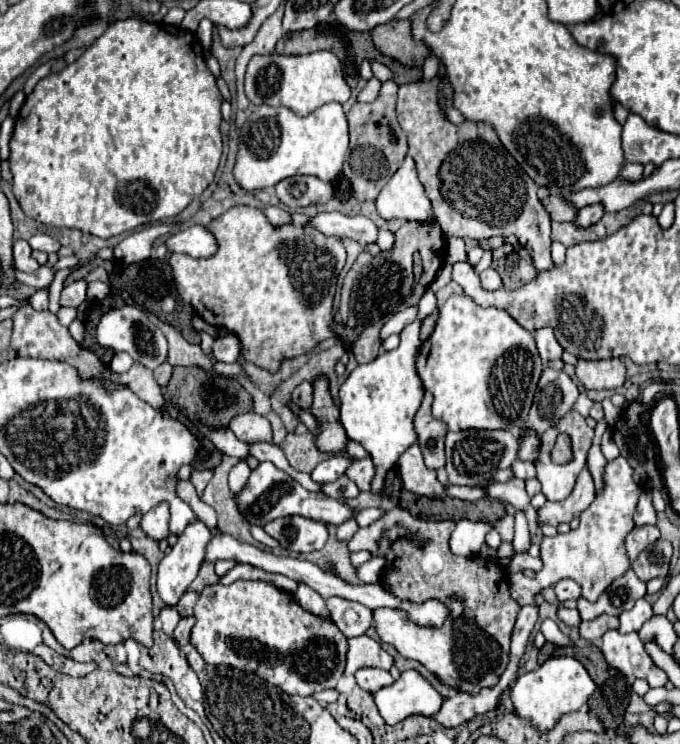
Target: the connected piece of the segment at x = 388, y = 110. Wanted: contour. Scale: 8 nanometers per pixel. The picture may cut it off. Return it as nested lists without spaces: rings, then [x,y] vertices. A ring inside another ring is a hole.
[[[393,80],[383,82],[379,96],[371,104],[357,102],[349,114],[349,134],[351,134],[351,154],[349,154],[349,168],[345,176],[353,186],[353,194],[359,200],[375,200],[381,188],[389,182],[389,178],[399,170],[405,154],[407,154],[407,136],[401,130],[397,116],[395,116],[395,100],[397,100],[399,86]]]

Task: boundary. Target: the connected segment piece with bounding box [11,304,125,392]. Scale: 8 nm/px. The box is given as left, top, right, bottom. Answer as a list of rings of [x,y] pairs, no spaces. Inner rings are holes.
[[[29,304],[21,306],[13,316],[13,338],[11,338],[11,348],[17,352],[19,358],[43,358],[43,360],[57,360],[57,362],[67,362],[69,366],[73,366],[81,380],[99,380],[107,392],[113,392],[113,390],[119,390],[119,388],[125,388],[125,384],[115,384],[111,380],[107,380],[103,376],[103,370],[105,370],[105,364],[87,348],[79,346],[73,336],[69,334],[69,330],[65,326],[59,324],[57,316],[49,310],[45,312],[37,312],[33,310]]]

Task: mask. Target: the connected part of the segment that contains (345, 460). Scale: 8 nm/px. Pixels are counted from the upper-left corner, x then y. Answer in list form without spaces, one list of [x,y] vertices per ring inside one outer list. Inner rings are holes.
[[[333,454],[329,456],[327,460],[323,460],[321,464],[317,464],[311,472],[311,478],[313,482],[317,484],[327,484],[327,482],[335,482],[339,476],[343,476],[343,472],[347,470],[347,466],[351,464],[353,460],[345,454]]]

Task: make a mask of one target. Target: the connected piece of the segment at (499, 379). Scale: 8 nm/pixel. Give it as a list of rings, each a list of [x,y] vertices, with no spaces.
[[[453,294],[441,308],[439,308],[439,314],[437,314],[437,324],[435,324],[435,330],[433,334],[421,344],[419,348],[419,356],[417,356],[417,374],[423,382],[423,388],[427,392],[433,394],[433,416],[441,422],[445,422],[449,426],[449,430],[457,432],[457,430],[509,430],[513,434],[517,434],[521,430],[521,426],[525,424],[525,418],[529,414],[529,408],[531,408],[531,402],[533,402],[533,394],[535,394],[535,388],[537,388],[537,380],[543,372],[543,364],[541,364],[541,358],[539,358],[539,352],[535,348],[535,340],[533,340],[533,334],[529,330],[525,330],[523,326],[519,326],[505,310],[499,310],[495,306],[491,308],[483,308],[479,304],[475,304],[469,296],[465,294]]]

